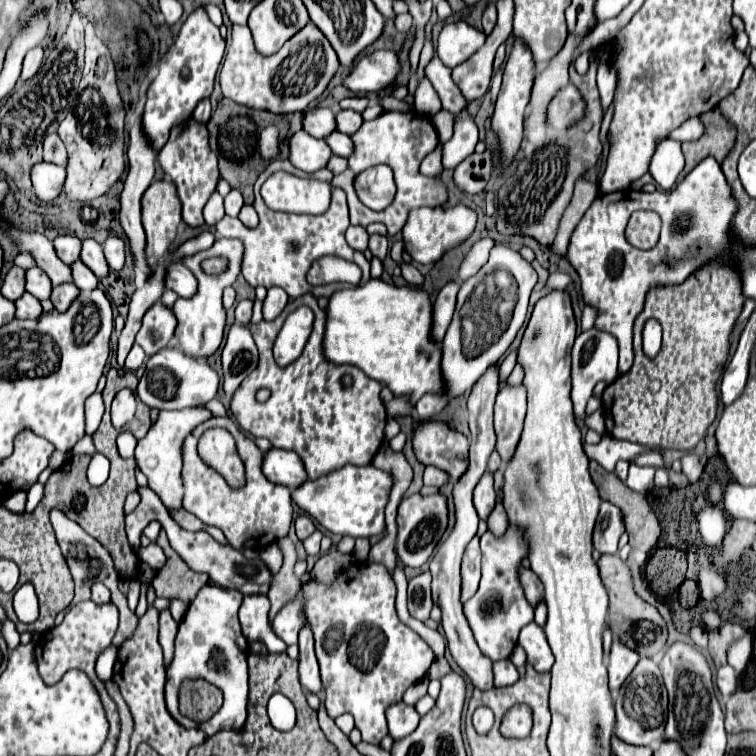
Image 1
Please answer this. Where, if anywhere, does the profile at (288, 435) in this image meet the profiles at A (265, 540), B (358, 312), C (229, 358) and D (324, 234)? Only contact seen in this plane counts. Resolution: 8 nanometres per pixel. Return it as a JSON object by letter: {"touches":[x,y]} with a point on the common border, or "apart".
{"A":{"touches":[238,426]},"B":{"touches":[343,364]},"C":{"touches":[253,370]},"D":{"touches":[302,295]}}

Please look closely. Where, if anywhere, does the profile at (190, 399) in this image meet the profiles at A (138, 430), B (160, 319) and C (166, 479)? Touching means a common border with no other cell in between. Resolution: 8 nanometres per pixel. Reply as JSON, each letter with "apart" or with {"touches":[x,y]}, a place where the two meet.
{"A":{"touches":[144,403]},"B":{"touches":[159,350]},"C":{"touches":[181,408]}}

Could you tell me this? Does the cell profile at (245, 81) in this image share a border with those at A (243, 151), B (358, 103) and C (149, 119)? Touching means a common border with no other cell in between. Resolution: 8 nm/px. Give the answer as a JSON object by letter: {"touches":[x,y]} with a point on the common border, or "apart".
{"A":{"touches":[250,107]},"B":"apart","C":{"touches":[222,58]}}

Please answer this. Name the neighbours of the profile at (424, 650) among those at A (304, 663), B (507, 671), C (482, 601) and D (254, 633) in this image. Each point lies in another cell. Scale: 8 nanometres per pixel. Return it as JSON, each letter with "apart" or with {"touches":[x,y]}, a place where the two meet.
{"A":{"touches":[314,654]},"B":"apart","C":"apart","D":{"touches":[277,635]}}

